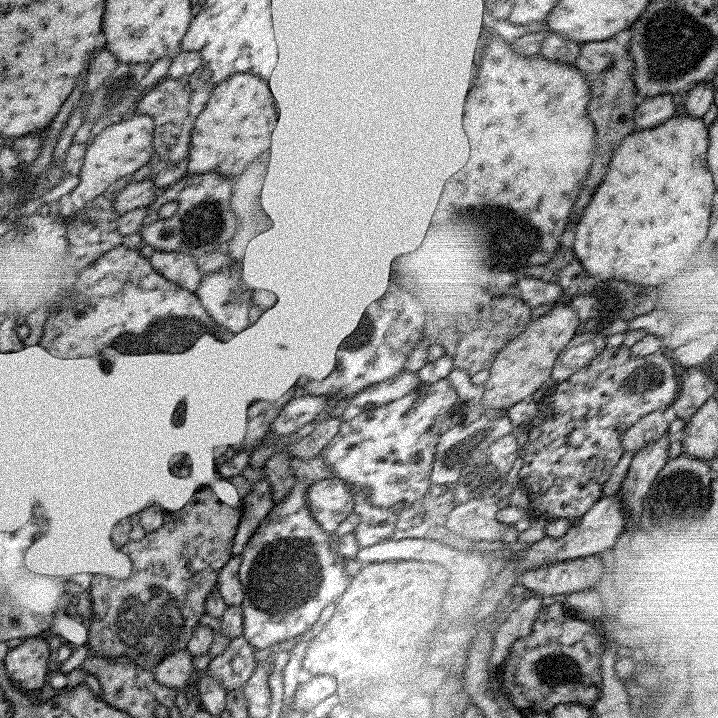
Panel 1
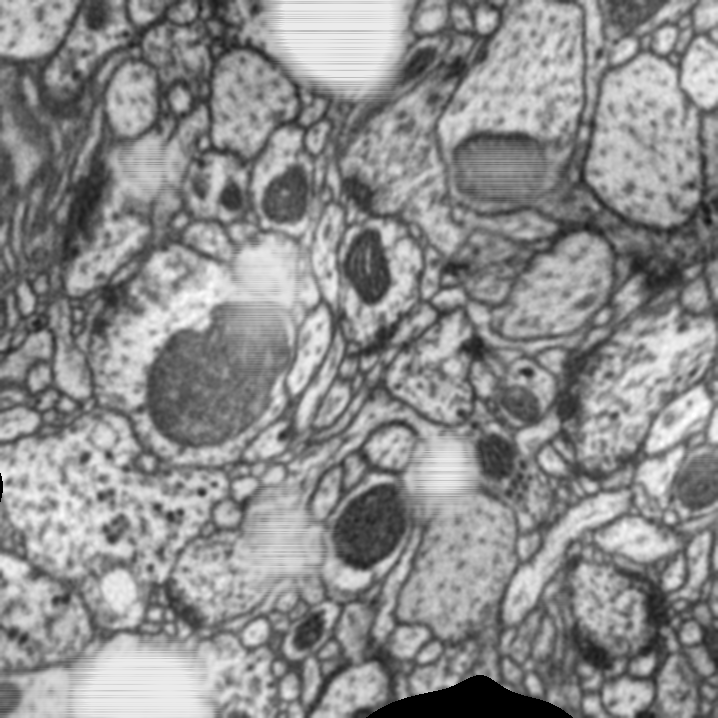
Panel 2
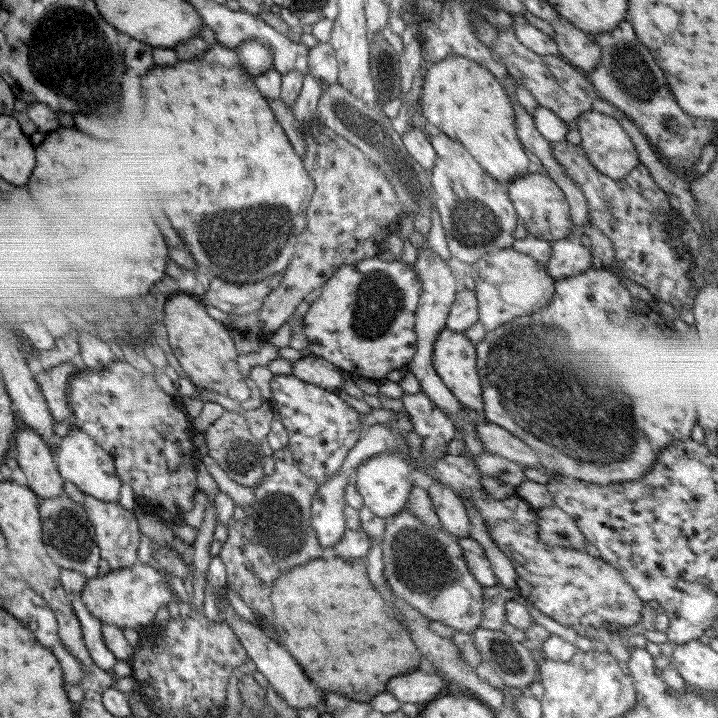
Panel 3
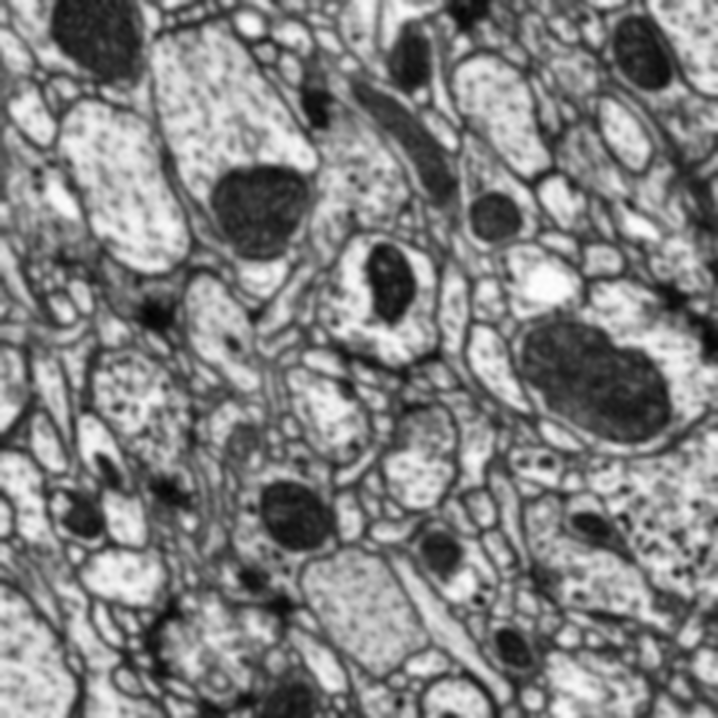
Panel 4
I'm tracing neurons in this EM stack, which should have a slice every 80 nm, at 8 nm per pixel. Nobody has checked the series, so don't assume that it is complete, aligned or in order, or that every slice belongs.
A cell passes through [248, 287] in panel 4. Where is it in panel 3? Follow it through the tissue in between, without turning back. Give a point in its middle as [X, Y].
[240, 299]

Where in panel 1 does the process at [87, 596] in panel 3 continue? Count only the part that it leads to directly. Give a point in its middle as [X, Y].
[552, 579]

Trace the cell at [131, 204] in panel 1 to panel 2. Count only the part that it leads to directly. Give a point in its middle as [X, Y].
[177, 154]

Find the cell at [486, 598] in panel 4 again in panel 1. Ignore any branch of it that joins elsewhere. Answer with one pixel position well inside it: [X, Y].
[287, 578]

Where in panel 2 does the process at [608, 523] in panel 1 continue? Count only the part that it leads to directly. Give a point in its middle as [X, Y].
[523, 593]

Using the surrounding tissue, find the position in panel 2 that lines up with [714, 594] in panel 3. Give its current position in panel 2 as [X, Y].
[99, 579]

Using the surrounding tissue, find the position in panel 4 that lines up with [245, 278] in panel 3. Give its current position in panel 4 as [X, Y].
[260, 252]

